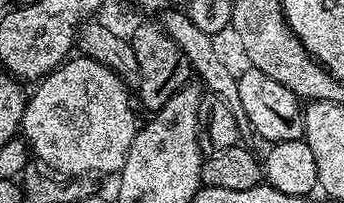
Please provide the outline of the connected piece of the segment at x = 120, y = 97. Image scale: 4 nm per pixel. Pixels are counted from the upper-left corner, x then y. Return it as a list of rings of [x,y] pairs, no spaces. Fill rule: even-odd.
[[[76,54],[33,88],[36,89],[31,89],[27,97],[20,126],[31,155],[35,159],[37,156],[45,169],[53,168],[53,173],[64,178],[92,178],[95,172],[119,173],[136,137],[138,119],[133,97],[128,97],[129,85],[113,68]]]

